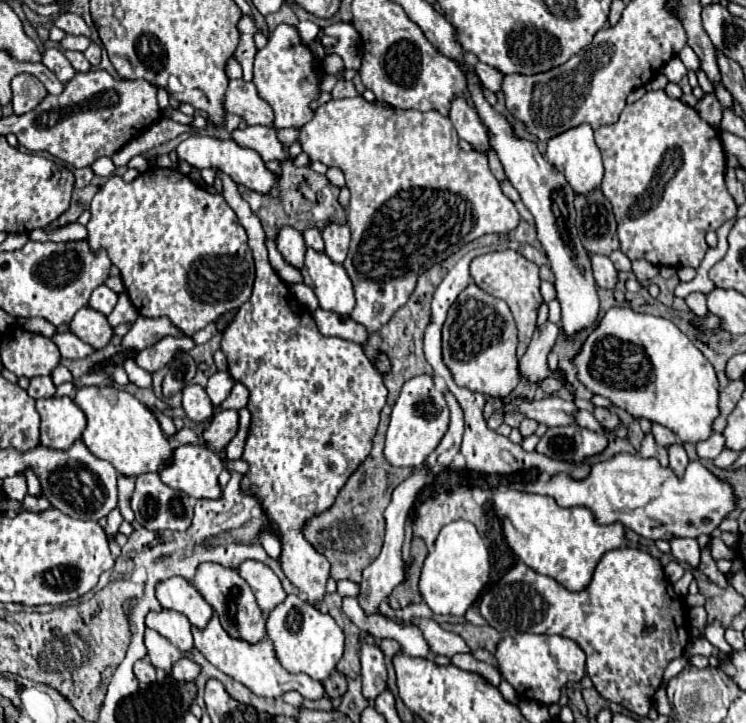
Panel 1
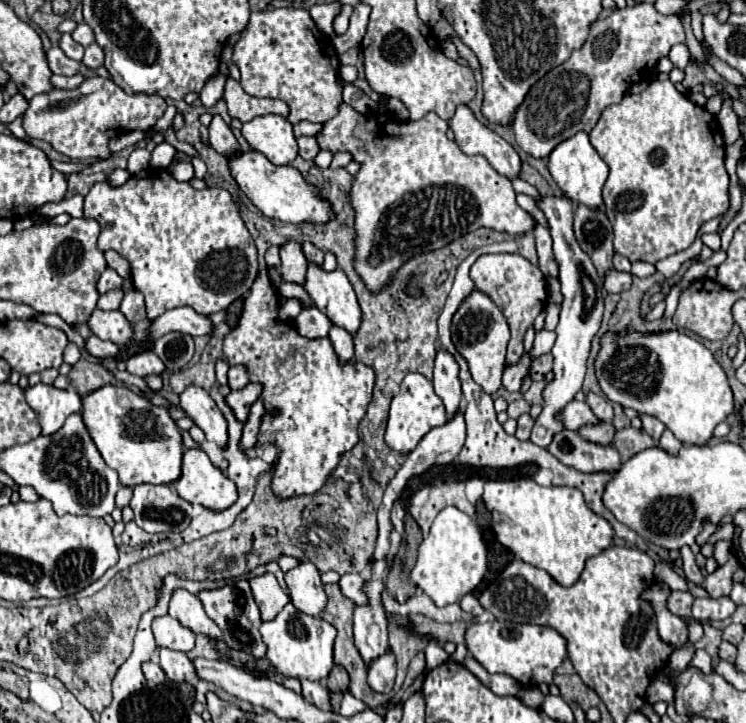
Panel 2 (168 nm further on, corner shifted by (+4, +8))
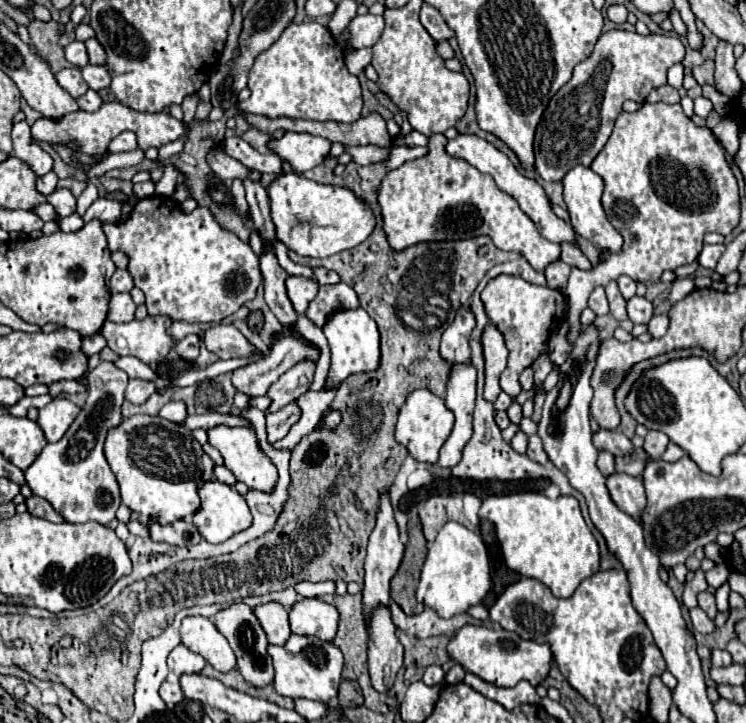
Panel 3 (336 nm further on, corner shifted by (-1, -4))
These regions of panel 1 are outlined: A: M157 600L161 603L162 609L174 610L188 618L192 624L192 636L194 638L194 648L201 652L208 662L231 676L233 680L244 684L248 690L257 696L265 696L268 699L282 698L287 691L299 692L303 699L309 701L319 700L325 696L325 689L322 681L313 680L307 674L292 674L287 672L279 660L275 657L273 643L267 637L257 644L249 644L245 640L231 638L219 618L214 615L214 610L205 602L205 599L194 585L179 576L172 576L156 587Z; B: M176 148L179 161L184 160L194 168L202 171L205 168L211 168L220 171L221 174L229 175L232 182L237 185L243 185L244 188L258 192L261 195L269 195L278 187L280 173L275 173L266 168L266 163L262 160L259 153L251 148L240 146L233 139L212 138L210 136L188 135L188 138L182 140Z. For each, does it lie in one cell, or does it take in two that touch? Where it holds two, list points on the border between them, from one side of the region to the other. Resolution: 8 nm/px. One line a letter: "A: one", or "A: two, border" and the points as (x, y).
A: two, border (214, 615), (203, 628), (192, 627)
B: one

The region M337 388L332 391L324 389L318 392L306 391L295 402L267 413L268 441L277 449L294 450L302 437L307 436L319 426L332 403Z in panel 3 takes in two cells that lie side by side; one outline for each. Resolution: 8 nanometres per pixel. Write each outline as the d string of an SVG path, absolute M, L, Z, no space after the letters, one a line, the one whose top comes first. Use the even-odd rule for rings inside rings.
M333 388L332 391L321 389L318 392L306 391L305 394L299 396L295 402L301 409L301 417L282 440L274 443L275 447L294 450L302 437L307 436L316 426L319 426L323 415L326 414L327 408L332 403L336 389Z
M296 402L287 404L284 408L279 408L276 412L267 413L268 441L271 443L282 440L290 431L290 428L298 422L301 417L301 409Z

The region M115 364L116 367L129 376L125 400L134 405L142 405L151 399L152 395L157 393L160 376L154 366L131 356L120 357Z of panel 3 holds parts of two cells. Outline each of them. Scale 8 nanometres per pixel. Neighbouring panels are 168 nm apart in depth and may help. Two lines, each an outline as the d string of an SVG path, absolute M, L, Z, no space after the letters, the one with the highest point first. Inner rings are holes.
M120 357L115 364L116 367L129 376L129 379L141 379L152 381L153 383L160 382L160 376L157 374L156 368L142 362L139 358Z
M129 379L125 391L125 400L134 405L145 404L157 393L158 383L141 379Z

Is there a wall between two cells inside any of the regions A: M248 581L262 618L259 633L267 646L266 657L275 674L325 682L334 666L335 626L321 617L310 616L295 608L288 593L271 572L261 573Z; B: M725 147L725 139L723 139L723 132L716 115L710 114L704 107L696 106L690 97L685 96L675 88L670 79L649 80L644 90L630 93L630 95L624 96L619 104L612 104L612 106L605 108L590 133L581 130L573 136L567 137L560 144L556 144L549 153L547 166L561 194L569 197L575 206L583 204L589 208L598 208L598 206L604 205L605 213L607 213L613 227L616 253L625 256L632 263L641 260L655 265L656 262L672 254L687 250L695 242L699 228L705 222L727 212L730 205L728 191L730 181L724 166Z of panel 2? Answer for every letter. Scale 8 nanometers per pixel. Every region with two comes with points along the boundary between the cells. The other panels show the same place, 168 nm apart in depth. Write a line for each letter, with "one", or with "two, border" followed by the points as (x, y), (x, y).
A: two, border (289, 600), (271, 619), (262, 621)
B: two, border (589, 133), (588, 137), (592, 147), (608, 168), (601, 191), (604, 204)

